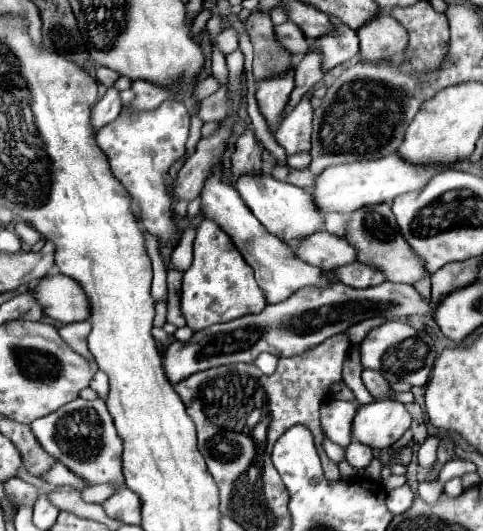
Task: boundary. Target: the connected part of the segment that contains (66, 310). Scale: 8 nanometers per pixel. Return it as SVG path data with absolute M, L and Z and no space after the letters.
M48 274L40 278L32 288L32 294L34 300L46 308L46 316L54 318L56 322L82 322L90 314L90 308L86 308L86 296L82 296L78 282L62 274Z

